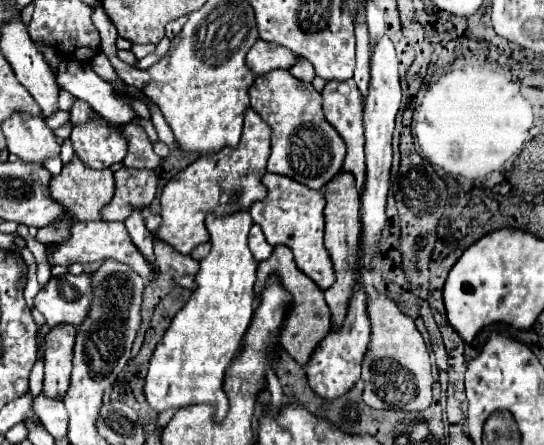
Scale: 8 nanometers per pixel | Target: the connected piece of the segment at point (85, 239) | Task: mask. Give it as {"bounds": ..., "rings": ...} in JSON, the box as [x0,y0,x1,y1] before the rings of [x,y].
{"bounds":[46,220,158,280],"rings":[[[90,220],[90,222],[76,222],[72,226],[72,232],[70,232],[70,238],[52,246],[52,248],[46,248],[46,260],[48,260],[48,266],[70,266],[74,262],[98,262],[98,260],[108,260],[108,258],[114,258],[114,260],[120,260],[124,264],[128,264],[132,270],[136,270],[142,278],[146,280],[154,280],[158,274],[156,270],[144,260],[144,256],[140,256],[140,252],[136,250],[134,244],[130,244],[130,236],[124,228],[124,222],[102,222],[102,220]]]}

